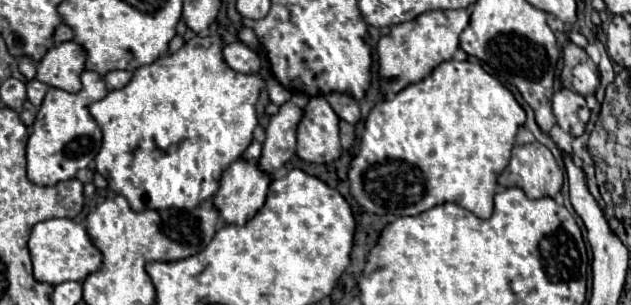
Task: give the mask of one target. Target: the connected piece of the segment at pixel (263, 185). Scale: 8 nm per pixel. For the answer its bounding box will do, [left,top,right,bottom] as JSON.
[213,161,271,225]

